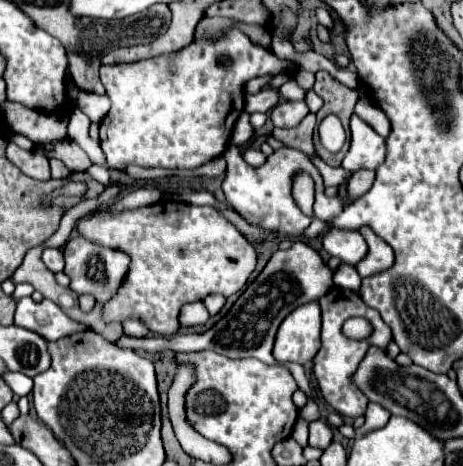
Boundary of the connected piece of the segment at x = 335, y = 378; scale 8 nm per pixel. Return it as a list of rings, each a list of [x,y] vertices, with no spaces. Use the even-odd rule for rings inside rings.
[[[334,287],[332,291],[328,291],[322,299],[320,299],[320,309],[322,309],[322,347],[314,357],[314,375],[318,379],[320,391],[326,399],[326,403],[338,411],[344,417],[360,417],[366,411],[368,399],[362,395],[362,391],[358,391],[358,387],[354,387],[350,375],[354,373],[354,367],[358,367],[358,363],[362,361],[362,355],[366,355],[368,345],[364,341],[356,341],[356,339],[348,339],[342,333],[342,325],[346,319],[350,317],[364,317],[370,321],[372,329],[374,329],[374,343],[376,347],[386,349],[388,341],[392,339],[390,327],[382,321],[382,317],[378,315],[378,311],[374,311],[372,307],[368,307],[358,293],[354,291],[346,291],[346,289],[338,289]]]

